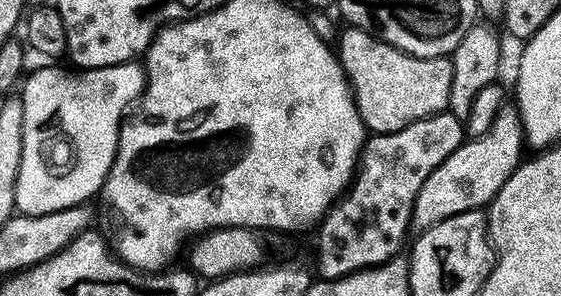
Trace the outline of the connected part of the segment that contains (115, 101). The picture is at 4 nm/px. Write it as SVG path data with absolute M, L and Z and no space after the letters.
M137 60L71 72L55 66L45 64L45 67L33 71L29 76L27 74L19 92L23 104L23 155L16 181L16 211L20 214L49 215L90 201L89 198L104 187L114 163L118 132L126 112L145 90L144 65Z

